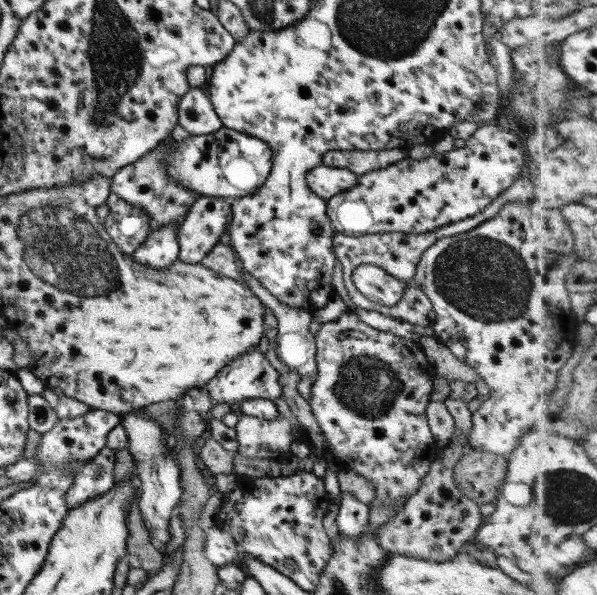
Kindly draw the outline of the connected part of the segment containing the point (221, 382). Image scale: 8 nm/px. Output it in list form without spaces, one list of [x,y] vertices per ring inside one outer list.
[[[257,347],[249,349],[244,355],[234,357],[234,361],[229,361],[214,377],[203,386],[206,390],[212,406],[220,405],[224,402],[227,406],[236,405],[248,399],[273,399],[281,398],[280,387],[276,382],[278,372],[268,363],[265,356],[260,354]]]

